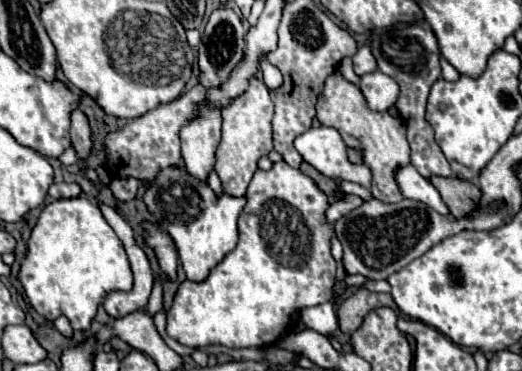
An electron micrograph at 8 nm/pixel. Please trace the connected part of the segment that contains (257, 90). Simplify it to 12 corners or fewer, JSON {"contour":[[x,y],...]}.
{"contour":[[260,78],[222,110],[214,168],[244,196],[274,150],[274,102]]}

